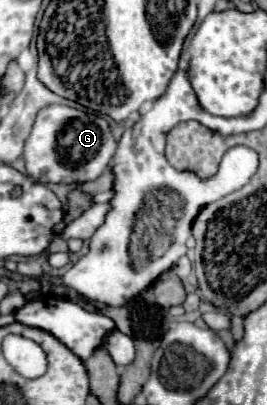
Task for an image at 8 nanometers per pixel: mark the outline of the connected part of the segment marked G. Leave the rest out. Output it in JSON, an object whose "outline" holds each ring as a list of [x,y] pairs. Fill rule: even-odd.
{"outline":[[[53,106],[53,108],[55,112],[51,112],[49,108],[39,112],[33,132],[29,134],[25,142],[23,156],[25,156],[27,174],[35,178],[37,182],[55,182],[55,184],[59,182],[83,184],[83,182],[99,178],[109,166],[117,148],[111,136],[109,124],[93,112],[85,112],[77,108],[63,108],[63,106]]]}

